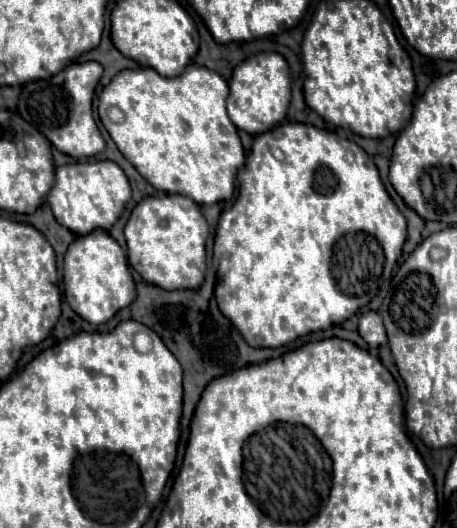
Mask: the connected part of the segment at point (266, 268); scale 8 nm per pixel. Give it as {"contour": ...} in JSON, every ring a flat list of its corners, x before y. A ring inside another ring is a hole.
{"contour":[[283,122,281,126,275,126,273,130,267,130,265,134,255,136,253,148,247,156,247,162,237,174,237,184,239,184,239,196,237,196,233,208,221,214,219,224,217,224,217,232,215,232,213,263,218,265,215,265,217,281,214,293,219,310,233,322,233,326,241,332,241,336,245,338,245,342,249,346,253,346,253,348,281,348,281,346,285,346,285,344,289,344,289,342,293,342,309,332,317,332,317,330,325,330,329,326,341,324,347,318,351,318,359,308,367,306,375,298,375,294,379,292,379,282,381,282,383,274,385,274,385,280,391,278,393,266,395,266,397,258,401,256,401,248,405,242,407,220,395,208,393,200,389,198,373,160,355,142,337,136,335,132,319,130,319,128,309,126,309,124],[275,148,281,150,283,158,273,156,271,150,275,150]]}

